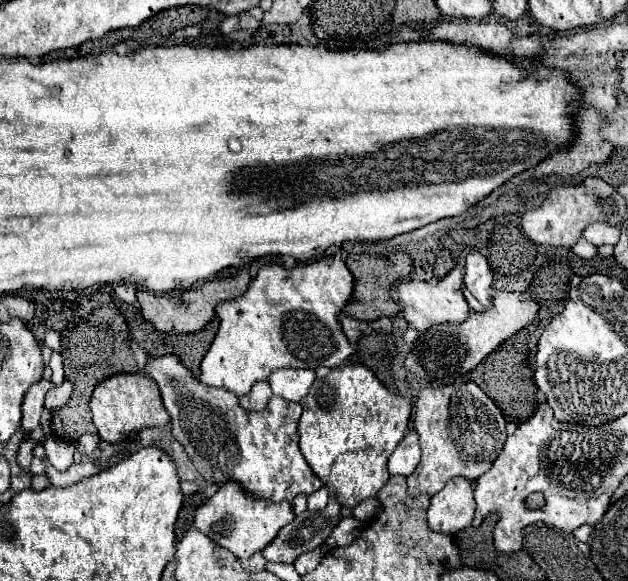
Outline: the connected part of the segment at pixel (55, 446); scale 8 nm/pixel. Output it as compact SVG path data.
M50 436L44 442L44 448L46 448L48 460L60 472L64 472L64 470L68 470L72 466L72 454L74 454L74 444L72 442L66 442L66 440L60 440L56 436Z

